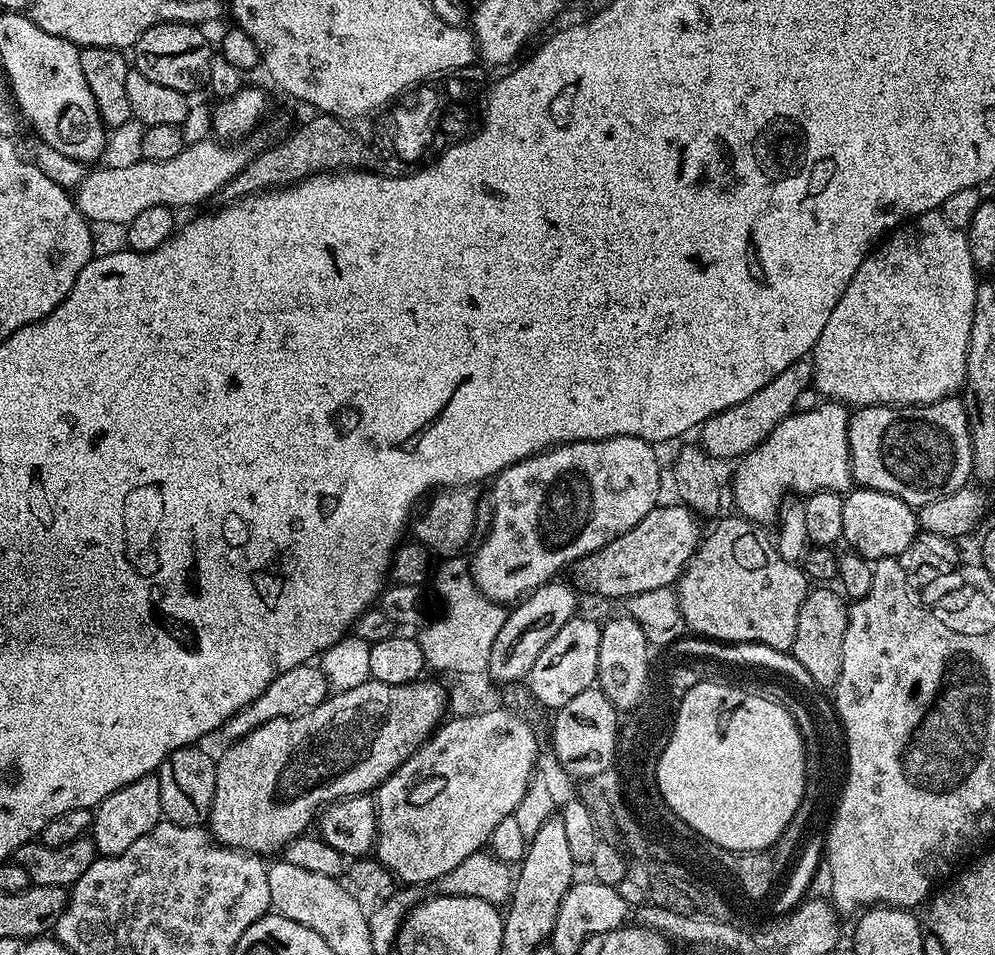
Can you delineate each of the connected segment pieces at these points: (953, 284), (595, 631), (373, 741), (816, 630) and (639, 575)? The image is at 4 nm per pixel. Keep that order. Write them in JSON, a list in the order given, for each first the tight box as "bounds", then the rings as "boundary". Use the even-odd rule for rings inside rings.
[{"bounds":[812,210,978,409],"boundary":[[[940,210],[901,224],[887,239],[877,243],[862,266],[858,266],[850,286],[838,298],[838,306],[834,306],[818,342],[812,347],[812,382],[816,391],[825,401],[853,409],[875,404],[933,404],[959,393],[966,374],[976,276],[978,269],[970,258],[967,231],[948,224]]]},{"bounds":[526,614,600,710],"boundary":[[[577,614],[566,622],[566,626],[562,626],[562,630],[558,630],[558,634],[554,634],[554,638],[550,638],[550,642],[546,642],[546,650],[538,654],[538,662],[534,662],[526,677],[526,685],[542,707],[555,710],[566,706],[570,698],[596,684],[600,629],[599,623]]]},{"bounds":[206,678,446,853],"boundary":[[[428,678],[402,686],[368,679],[354,689],[333,691],[327,700],[306,714],[274,718],[241,740],[231,741],[216,760],[214,802],[206,821],[213,841],[238,852],[279,853],[295,836],[305,835],[311,824],[313,827],[324,805],[347,796],[363,796],[379,788],[436,731],[445,719],[444,708],[446,712],[446,700]]]},{"bounds":[791,586,849,690],"boundary":[[[816,586],[809,591],[808,597],[802,602],[802,610],[798,610],[798,630],[794,630],[794,646],[791,656],[799,662],[806,673],[810,674],[815,687],[820,690],[835,689],[840,671],[842,670],[842,638],[846,638],[846,622],[848,621],[849,605],[839,591],[831,592],[831,587]]]},{"bounds":[571,502,702,602],"boundary":[[[679,502],[671,503],[665,508],[652,508],[634,530],[626,530],[626,534],[614,538],[606,547],[594,550],[571,565],[575,587],[620,602],[627,601],[629,596],[646,594],[646,590],[672,588],[700,547],[702,531],[695,512]]]}]

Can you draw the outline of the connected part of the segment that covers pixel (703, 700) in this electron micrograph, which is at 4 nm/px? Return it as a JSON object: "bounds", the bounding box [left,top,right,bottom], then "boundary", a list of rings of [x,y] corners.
{"bounds":[656,684,807,854],"boundary":[[[710,684],[695,685],[682,698],[675,712],[672,722],[672,732],[662,750],[660,761],[656,768],[656,788],[661,792],[662,798],[669,804],[674,812],[686,824],[702,838],[717,844],[731,852],[752,852],[757,854],[764,848],[770,847],[786,830],[795,812],[800,808],[804,800],[804,790],[807,786],[807,758],[803,738],[799,728],[795,724],[795,718],[776,701],[759,697],[758,694],[746,688],[731,688],[730,686],[716,686]]]}

